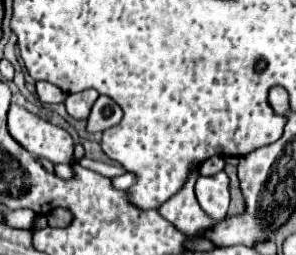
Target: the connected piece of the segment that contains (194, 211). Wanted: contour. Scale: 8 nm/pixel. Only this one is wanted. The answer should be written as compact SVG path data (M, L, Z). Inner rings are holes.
M193 171L193 177L189 177L187 185L181 187L169 201L165 201L159 207L159 213L167 221L171 221L179 231L183 231L187 235L193 235L201 229L213 225L213 221L209 221L209 217L201 211L197 197L195 197L193 185L195 185L197 177L199 177L199 173Z

